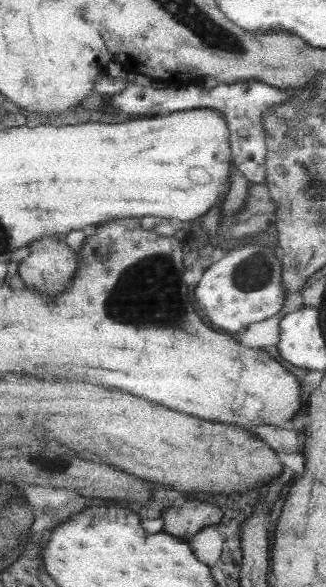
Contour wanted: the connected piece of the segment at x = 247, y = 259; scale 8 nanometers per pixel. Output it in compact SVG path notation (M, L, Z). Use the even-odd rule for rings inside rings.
M276 243L276 253L264 245L250 245L232 250L218 263L207 269L202 281L194 289L196 302L204 305L212 323L224 331L239 333L252 324L277 316L286 303L283 277L285 264Z

